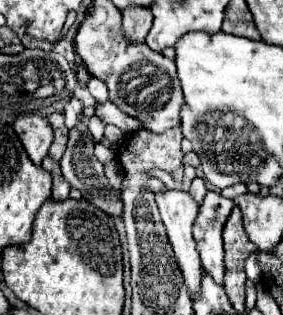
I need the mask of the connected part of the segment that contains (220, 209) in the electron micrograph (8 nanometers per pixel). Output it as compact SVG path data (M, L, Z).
M207 192L199 208L199 216L193 224L193 236L197 240L201 264L217 284L223 284L223 272L225 272L221 232L233 206L235 204L229 198L223 198L217 192Z

